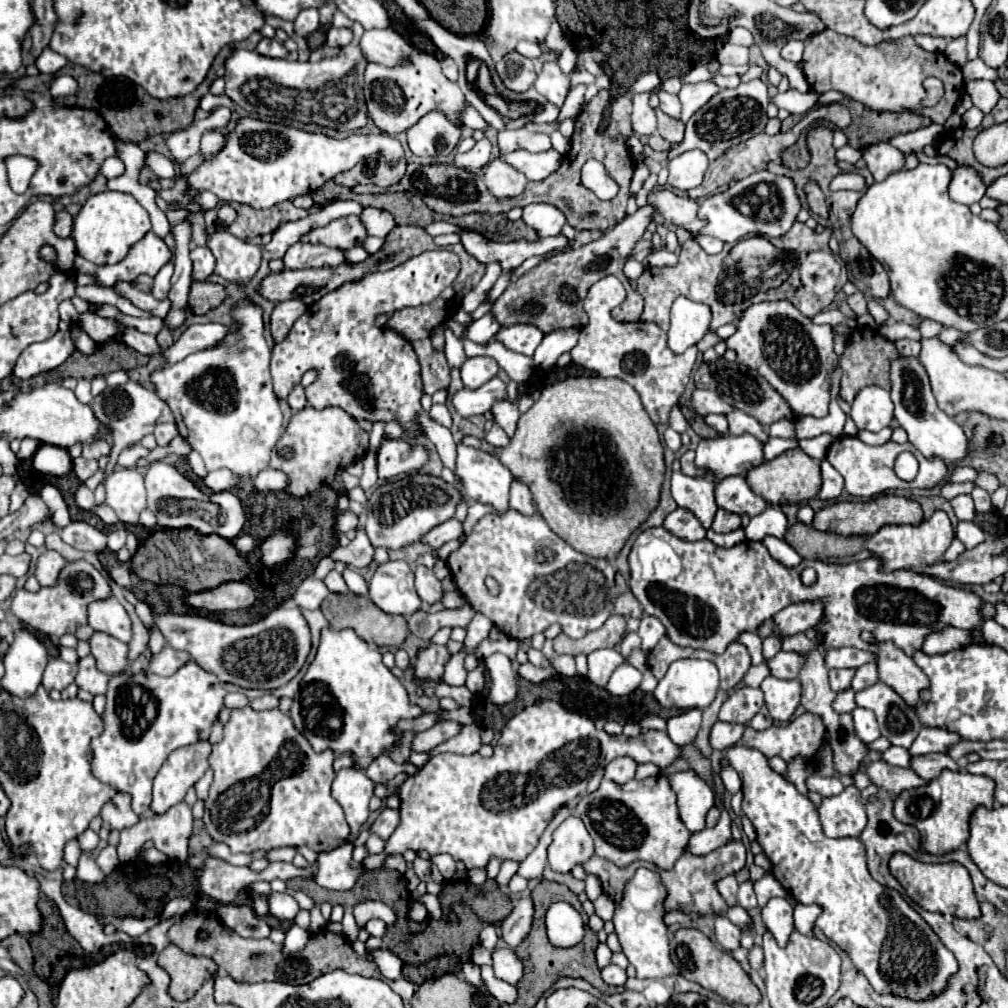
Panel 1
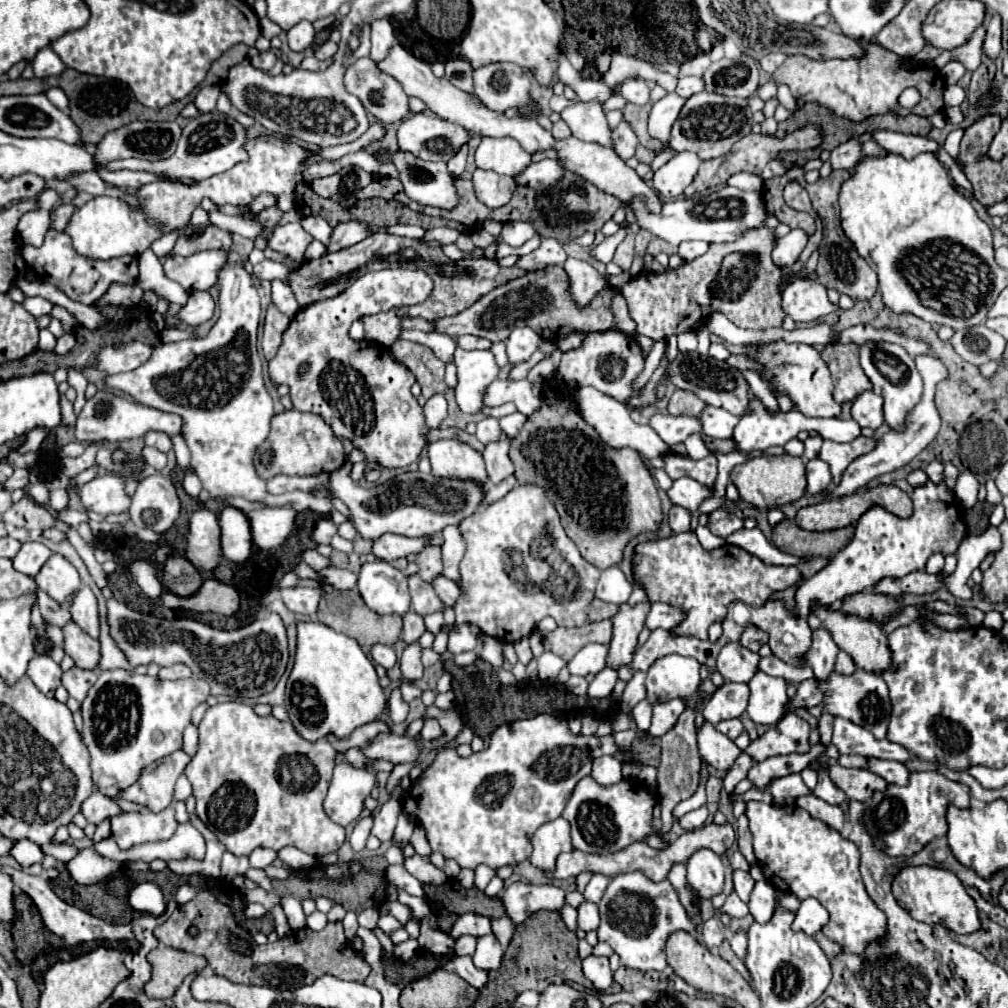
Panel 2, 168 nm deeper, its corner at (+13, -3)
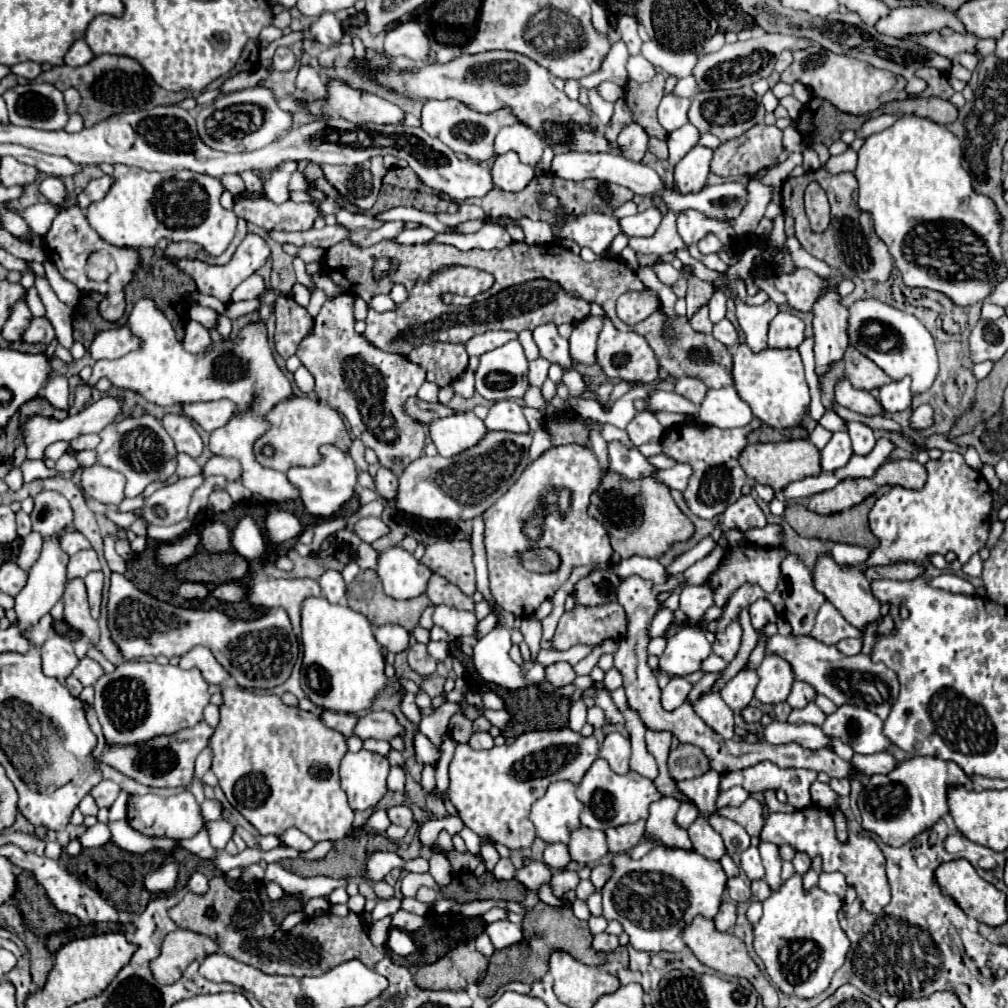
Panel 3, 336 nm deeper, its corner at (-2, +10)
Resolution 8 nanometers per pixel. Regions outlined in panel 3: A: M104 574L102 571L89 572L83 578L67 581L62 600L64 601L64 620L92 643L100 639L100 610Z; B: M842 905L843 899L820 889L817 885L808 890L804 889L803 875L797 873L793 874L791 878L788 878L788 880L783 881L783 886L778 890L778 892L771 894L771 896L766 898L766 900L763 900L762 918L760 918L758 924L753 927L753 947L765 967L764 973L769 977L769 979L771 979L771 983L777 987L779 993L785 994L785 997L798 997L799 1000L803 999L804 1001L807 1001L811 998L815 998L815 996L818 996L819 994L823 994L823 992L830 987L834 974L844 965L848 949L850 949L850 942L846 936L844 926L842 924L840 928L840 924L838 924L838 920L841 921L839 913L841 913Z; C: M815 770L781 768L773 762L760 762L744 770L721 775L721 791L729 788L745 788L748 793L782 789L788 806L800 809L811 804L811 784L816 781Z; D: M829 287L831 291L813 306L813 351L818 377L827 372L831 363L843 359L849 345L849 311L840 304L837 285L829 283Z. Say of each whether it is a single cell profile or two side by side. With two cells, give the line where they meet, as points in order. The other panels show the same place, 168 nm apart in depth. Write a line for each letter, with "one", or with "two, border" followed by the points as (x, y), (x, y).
A: two, border (83, 579), (90, 614), (97, 621)
B: one
C: one
D: one

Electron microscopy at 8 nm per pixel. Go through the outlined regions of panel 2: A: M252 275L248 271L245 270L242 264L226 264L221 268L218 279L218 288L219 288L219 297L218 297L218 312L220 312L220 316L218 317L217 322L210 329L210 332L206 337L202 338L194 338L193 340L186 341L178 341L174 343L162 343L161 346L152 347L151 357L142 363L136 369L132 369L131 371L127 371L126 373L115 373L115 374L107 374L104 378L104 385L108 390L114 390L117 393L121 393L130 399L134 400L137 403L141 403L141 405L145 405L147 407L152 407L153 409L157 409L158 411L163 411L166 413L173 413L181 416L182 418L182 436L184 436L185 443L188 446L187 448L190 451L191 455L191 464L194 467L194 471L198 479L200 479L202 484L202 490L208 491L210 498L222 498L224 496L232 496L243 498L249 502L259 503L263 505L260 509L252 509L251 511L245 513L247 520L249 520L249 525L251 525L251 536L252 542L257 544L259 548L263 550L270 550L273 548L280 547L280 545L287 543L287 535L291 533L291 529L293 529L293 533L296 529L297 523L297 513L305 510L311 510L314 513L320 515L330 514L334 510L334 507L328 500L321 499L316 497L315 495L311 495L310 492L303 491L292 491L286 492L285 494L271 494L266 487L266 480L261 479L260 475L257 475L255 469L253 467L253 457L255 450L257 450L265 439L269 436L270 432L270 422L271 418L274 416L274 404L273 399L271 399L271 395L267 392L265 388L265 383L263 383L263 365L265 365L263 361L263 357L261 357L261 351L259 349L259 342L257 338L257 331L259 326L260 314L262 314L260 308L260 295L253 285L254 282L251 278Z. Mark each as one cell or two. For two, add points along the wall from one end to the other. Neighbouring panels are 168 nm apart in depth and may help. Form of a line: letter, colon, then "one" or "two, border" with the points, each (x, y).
A: two, border (263, 506), (276, 507), (288, 504), (297, 512)

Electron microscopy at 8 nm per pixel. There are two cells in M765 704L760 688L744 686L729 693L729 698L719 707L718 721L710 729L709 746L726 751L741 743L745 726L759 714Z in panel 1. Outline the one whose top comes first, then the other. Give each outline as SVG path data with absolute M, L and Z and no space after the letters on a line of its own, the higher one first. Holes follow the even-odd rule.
M744 686L729 693L729 698L719 707L719 716L722 722L747 726L752 718L759 714L765 704L763 692L760 688Z
M718 719L710 729L709 746L714 750L726 751L741 743L745 726L730 724Z

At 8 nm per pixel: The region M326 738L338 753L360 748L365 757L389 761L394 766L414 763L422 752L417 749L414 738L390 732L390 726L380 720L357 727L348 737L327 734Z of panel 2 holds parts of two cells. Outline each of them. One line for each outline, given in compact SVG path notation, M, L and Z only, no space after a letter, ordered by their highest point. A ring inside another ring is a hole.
M376 720L357 727L348 737L337 738L335 734L327 734L326 738L338 753L344 753L352 748L364 747L372 742L376 735L384 732L390 732L390 726L384 721Z
M393 732L376 735L372 742L360 747L360 750L369 759L382 759L394 766L401 763L414 763L422 752L417 749L414 738Z

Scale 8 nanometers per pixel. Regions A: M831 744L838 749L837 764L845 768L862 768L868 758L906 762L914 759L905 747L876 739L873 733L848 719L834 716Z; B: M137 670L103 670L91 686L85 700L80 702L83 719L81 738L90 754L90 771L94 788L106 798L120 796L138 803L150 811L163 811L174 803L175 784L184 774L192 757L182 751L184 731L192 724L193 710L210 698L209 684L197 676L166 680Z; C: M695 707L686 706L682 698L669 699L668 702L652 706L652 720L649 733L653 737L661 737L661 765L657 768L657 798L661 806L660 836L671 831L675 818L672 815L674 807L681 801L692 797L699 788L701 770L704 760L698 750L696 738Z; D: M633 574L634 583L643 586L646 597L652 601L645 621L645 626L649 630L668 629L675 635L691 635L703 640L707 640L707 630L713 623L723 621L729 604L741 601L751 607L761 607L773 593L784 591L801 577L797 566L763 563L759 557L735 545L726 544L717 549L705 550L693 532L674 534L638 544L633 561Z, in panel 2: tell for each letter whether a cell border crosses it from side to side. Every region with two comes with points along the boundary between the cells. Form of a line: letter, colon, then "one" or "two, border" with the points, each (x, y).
A: two, border (840, 755), (858, 754), (867, 758)
B: two, border (181, 750), (174, 750), (154, 760), (131, 785), (119, 793), (120, 795)
C: two, border (685, 705), (676, 721), (662, 737)
D: two, border (652, 602), (666, 602), (669, 605), (678, 606), (685, 613), (680, 622), (669, 629)

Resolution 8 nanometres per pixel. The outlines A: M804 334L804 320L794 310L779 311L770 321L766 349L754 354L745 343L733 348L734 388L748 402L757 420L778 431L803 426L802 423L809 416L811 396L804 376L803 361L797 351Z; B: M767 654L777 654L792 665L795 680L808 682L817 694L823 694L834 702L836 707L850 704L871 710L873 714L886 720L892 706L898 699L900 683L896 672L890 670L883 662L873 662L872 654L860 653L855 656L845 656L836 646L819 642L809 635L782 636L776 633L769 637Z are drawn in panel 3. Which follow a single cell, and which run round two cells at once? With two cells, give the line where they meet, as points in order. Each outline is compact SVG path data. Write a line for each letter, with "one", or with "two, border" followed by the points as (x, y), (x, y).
A: two, border (767, 347), (782, 348), (796, 349)
B: one

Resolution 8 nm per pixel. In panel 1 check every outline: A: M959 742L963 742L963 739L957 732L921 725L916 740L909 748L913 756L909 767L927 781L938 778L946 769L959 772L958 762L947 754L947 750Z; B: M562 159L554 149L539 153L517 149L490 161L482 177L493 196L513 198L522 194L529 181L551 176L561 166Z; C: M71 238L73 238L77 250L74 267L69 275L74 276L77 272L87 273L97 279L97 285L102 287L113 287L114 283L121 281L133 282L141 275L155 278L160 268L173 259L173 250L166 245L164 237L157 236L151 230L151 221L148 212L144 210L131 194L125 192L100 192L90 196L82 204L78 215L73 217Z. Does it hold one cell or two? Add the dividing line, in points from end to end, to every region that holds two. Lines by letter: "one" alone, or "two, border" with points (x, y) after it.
A: two, border (946, 753), (928, 752), (913, 757)
B: two, border (500, 156), (507, 163), (521, 171), (528, 181)
C: two, border (150, 230), (116, 263), (97, 264), (79, 254), (77, 255)

